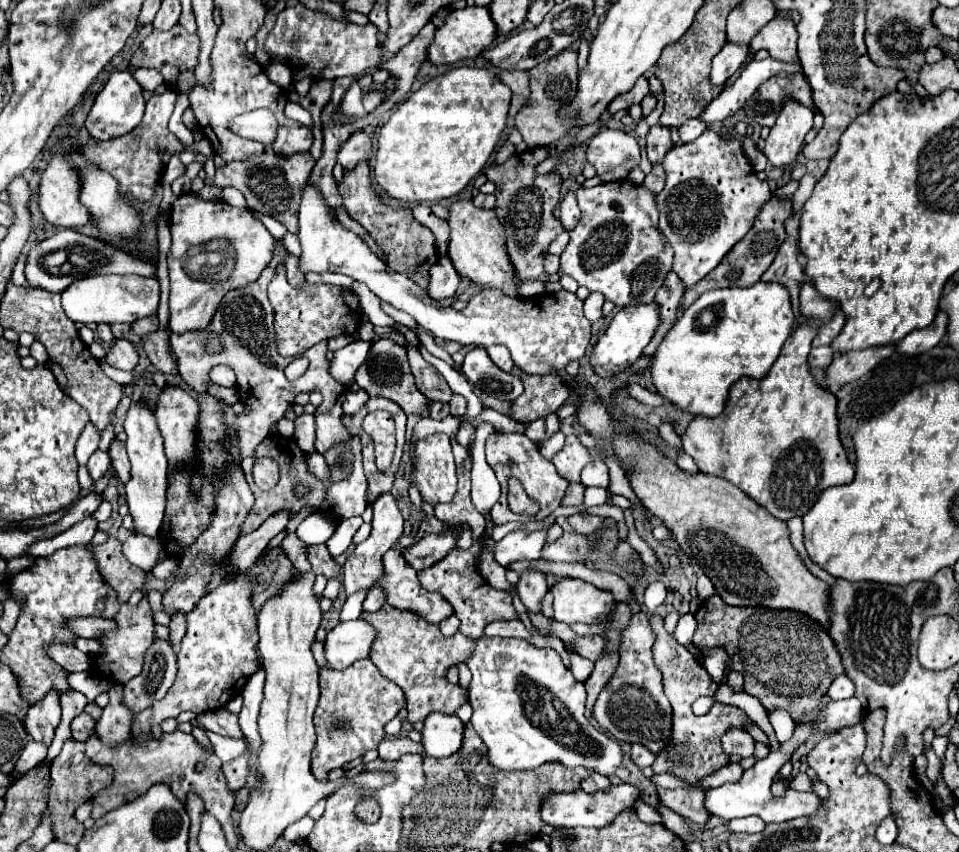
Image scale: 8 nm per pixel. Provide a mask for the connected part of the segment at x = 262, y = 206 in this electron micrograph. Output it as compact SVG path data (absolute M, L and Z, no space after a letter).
M266 148L264 154L256 154L256 158L248 158L248 162L228 162L228 164L216 168L216 176L206 178L204 184L216 186L216 188L226 188L226 186L238 188L244 194L248 208L252 208L256 212L266 212L268 216L276 218L290 232L296 234L302 188L310 176L314 164L316 164L316 160L312 158L310 152L292 154L292 158L280 158L278 154L272 154L272 148Z

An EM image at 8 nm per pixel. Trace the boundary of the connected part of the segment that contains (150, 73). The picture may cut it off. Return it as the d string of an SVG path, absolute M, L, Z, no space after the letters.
M138 68L134 70L134 78L138 80L138 84L148 90L154 92L160 84L164 84L164 78L160 74L156 74L156 70L146 70L146 68Z

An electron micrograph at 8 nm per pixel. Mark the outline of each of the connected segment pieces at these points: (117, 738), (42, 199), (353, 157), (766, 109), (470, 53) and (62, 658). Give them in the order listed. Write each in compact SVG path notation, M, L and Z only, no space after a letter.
M114 684L108 690L108 694L110 694L110 702L104 708L102 718L96 722L96 734L108 746L116 746L130 738L134 714L122 702L122 686L120 684Z
M54 156L40 176L38 206L44 218L60 228L76 228L90 224L86 208L78 200L80 178L68 164L66 156Z
M356 132L350 136L348 142L342 144L338 152L338 162L346 168L352 170L360 160L370 160L372 156L372 142L366 136L366 132Z
M798 74L788 80L766 80L752 94L752 98L748 98L748 102L744 104L744 112L752 122L758 122L760 126L774 126L776 114L780 112L780 106L788 96L794 96L802 104L814 108L808 80L804 78L804 74Z
M466 6L462 10L452 10L446 16L444 24L440 28L436 28L434 40L428 46L426 56L436 66L452 64L452 62L458 62L458 60L464 60L464 58L478 56L484 48L488 48L494 42L494 38L496 38L496 26L490 18L488 8L484 8L484 6Z
M48 646L48 656L56 662L60 662L60 666L64 666L70 672L82 672L82 670L90 670L90 656L76 650L74 646Z

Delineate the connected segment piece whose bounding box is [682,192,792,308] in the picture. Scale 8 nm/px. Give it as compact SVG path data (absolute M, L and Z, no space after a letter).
M774 192L770 196L770 200L762 206L760 214L754 218L752 230L746 234L746 238L742 238L726 256L724 262L720 262L720 266L716 266L716 270L712 270L712 274L708 274L708 278L702 278L698 284L694 284L692 288L688 288L688 292L684 294L684 302L682 306L688 308L696 298L700 298L706 290L714 290L714 288L728 288L728 286L740 286L740 288L748 288L752 284L756 284L760 280L760 276L764 274L764 270L768 270L768 266L772 264L772 258L776 256L776 250L780 248L780 242L784 242L786 232L784 232L784 222L786 218L792 216L792 202L788 198L778 198Z

